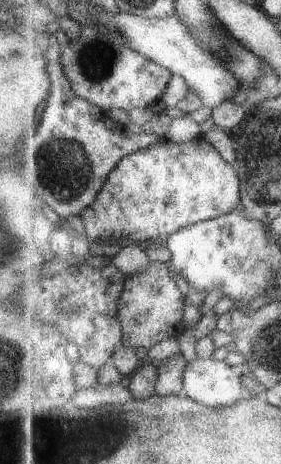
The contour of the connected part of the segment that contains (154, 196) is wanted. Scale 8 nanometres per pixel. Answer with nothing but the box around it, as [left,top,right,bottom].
[82,135,242,246]

